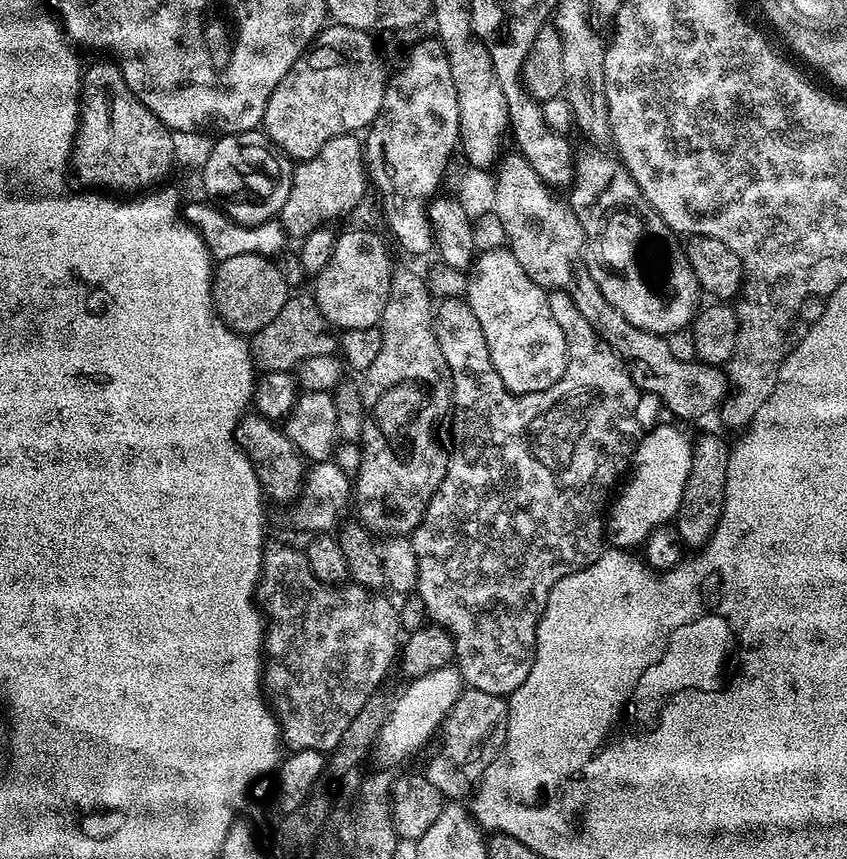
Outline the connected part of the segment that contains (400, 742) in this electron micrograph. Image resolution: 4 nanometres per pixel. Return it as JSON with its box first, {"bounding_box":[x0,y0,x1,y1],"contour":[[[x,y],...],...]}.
{"bounding_box":[374,666,466,764],"contour":[[[455,666],[435,668],[432,672],[409,679],[407,683],[404,693],[391,701],[389,716],[377,735],[374,747],[375,755],[380,755],[388,764],[402,763],[407,756],[418,751],[432,735],[435,737],[441,731],[454,702],[458,702],[460,693],[466,687],[459,669]]]}

